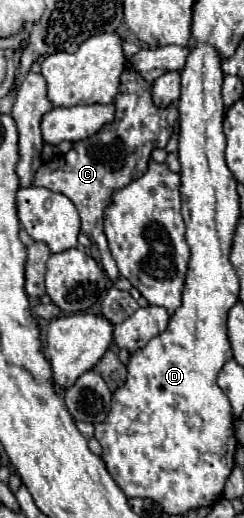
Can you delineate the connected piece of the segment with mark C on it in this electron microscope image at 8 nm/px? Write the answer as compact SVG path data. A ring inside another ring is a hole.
M124 69L122 85L116 95L114 121L96 135L72 143L72 149L66 155L42 163L42 167L36 173L36 181L34 181L36 187L46 187L50 191L62 193L76 205L82 219L82 231L98 245L102 267L112 281L116 281L120 273L108 253L108 245L104 237L104 227L102 227L104 205L108 205L108 197L112 195L112 191L128 185L132 179L144 173L150 159L150 151L154 147L166 147L176 117L178 117L178 109L174 105L166 109L156 107L150 97L150 85L144 83L140 77L136 77L132 69ZM52 163L58 163L54 171L52 171Z

